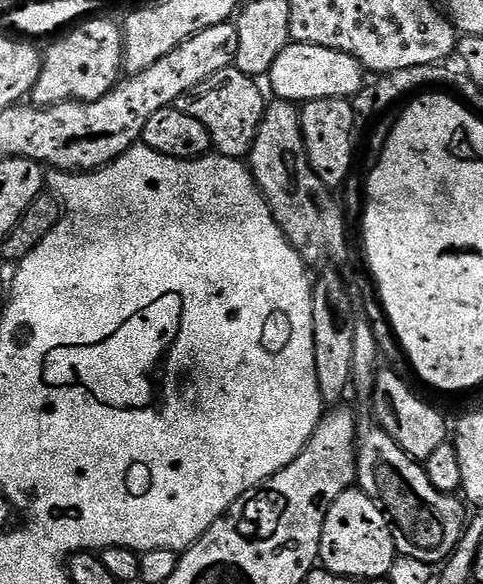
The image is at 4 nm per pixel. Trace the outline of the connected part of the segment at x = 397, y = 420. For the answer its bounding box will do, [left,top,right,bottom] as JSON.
[374,369,450,464]

